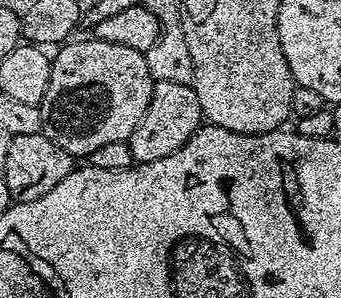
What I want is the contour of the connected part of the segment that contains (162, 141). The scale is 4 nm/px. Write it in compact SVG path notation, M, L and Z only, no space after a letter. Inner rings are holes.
M156 80L149 110L145 110L145 118L137 122L137 130L133 130L131 137L126 140L132 161L135 164L144 164L157 162L157 158L169 158L169 154L181 150L181 146L189 142L191 135L201 127L204 120L201 102L191 84Z

